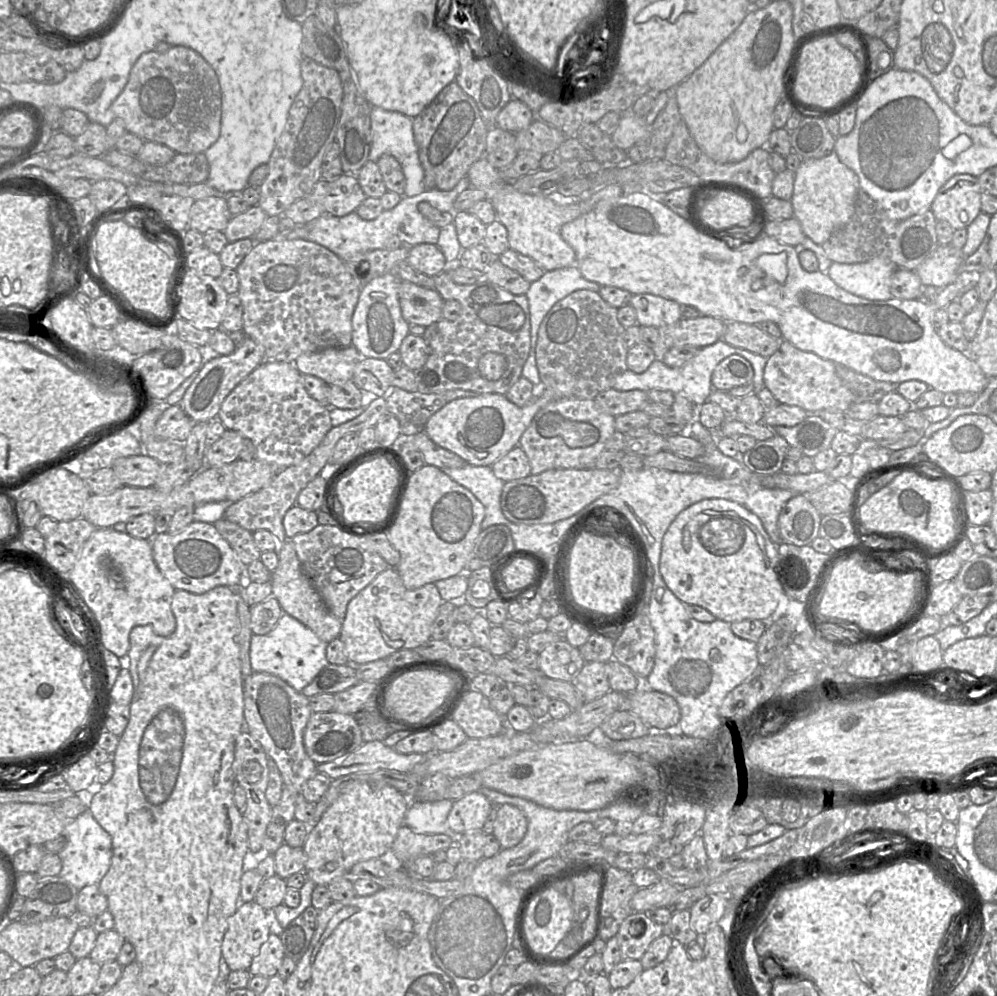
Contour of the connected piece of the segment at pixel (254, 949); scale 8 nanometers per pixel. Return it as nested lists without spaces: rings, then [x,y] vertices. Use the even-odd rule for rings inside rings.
[[[256,901],[240,902],[235,913],[229,917],[222,941],[222,957],[231,971],[248,970],[260,947],[270,935],[266,910]]]

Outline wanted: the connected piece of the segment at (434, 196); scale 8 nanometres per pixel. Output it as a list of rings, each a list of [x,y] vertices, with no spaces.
[[[465,176],[453,189],[448,191],[442,191],[435,187],[413,197],[402,196],[401,201],[393,209],[384,210],[376,219],[371,221],[363,220],[356,211],[343,217],[323,214],[305,224],[308,229],[307,240],[324,246],[343,262],[350,260],[356,254],[385,249],[385,244],[393,236],[398,236],[403,245],[410,247],[422,243],[437,245],[441,229],[419,212],[418,205],[421,202],[428,202],[441,212],[454,212],[454,202],[457,196],[469,186],[469,179]]]

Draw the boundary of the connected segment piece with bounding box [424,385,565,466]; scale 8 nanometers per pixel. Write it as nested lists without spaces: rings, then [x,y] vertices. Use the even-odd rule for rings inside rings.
[[[545,387],[537,388],[535,397],[525,406],[519,407],[505,395],[482,393],[474,397],[459,398],[447,403],[430,417],[424,432],[438,446],[457,454],[467,464],[491,466],[506,455],[519,441],[535,415],[547,404],[565,398]]]

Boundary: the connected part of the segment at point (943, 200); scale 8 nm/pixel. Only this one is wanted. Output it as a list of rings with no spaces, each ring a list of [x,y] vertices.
[[[953,176],[938,191],[930,210],[937,221],[947,222],[954,230],[967,229],[981,213],[978,177]]]

